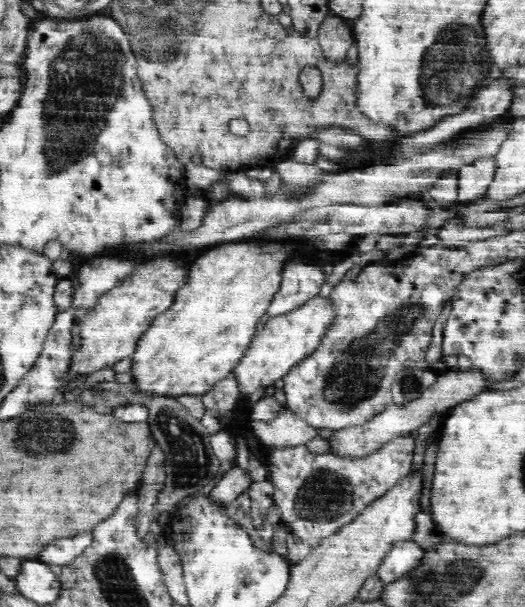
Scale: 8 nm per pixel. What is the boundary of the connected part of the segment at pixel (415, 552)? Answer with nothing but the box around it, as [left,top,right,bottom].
[378,542,428,584]

